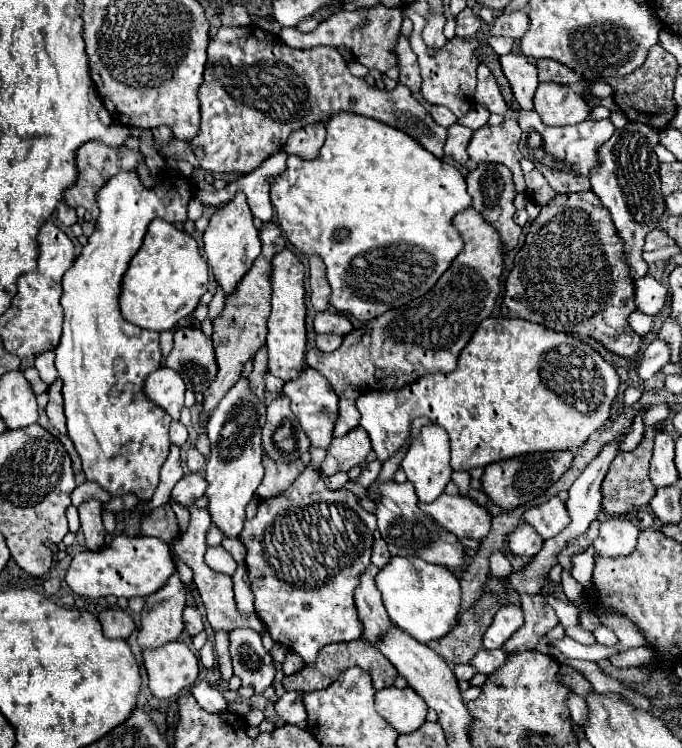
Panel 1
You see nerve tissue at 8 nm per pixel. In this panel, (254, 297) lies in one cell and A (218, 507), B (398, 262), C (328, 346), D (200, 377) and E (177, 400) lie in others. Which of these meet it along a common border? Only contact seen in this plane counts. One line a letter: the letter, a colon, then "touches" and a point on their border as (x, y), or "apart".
A: touches (222, 398)
B: touches (282, 232)
C: apart
D: touches (215, 362)
E: apart

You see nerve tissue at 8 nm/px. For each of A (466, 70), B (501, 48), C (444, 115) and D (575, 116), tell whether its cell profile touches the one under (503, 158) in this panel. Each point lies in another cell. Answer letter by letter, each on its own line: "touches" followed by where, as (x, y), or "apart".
A: apart
B: apart
C: apart
D: apart

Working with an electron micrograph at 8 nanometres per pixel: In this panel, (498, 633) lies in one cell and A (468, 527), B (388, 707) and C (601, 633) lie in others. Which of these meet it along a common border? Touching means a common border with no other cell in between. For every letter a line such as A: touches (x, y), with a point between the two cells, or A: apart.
A: apart
B: apart
C: apart

